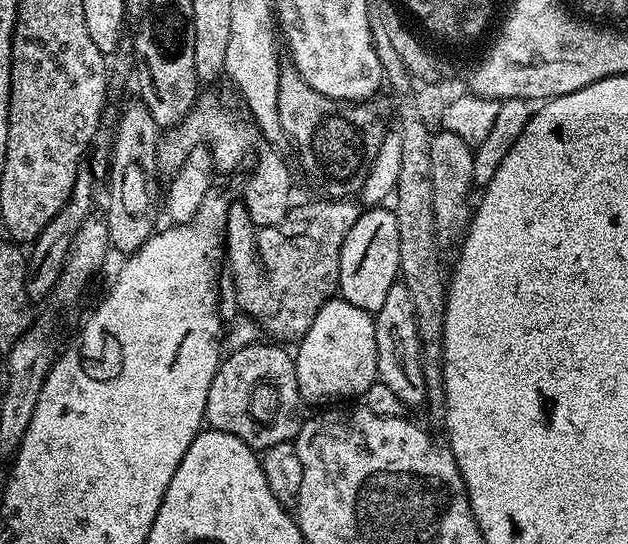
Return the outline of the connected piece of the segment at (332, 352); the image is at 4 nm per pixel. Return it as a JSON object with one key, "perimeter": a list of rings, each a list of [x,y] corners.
{"perimeter":[[[341,298],[326,300],[299,344],[302,345],[296,351],[296,363],[303,405],[322,404],[329,396],[361,397],[364,389],[378,380],[374,316],[360,310],[360,306],[352,306],[352,302]]]}

